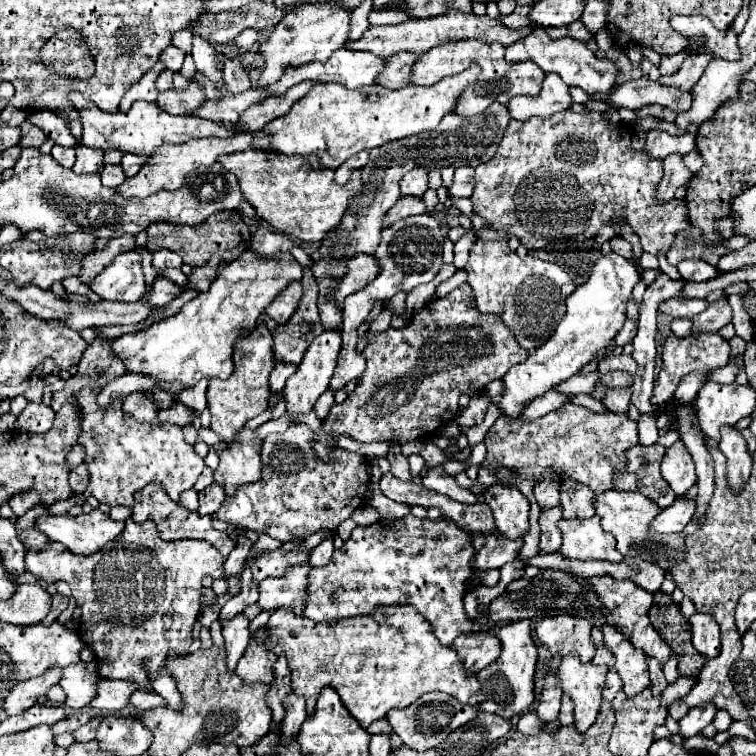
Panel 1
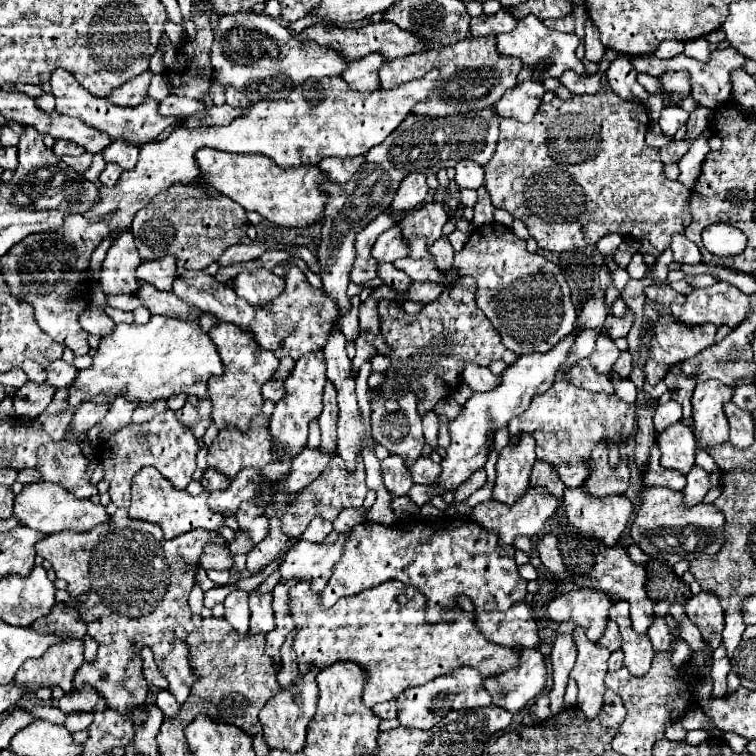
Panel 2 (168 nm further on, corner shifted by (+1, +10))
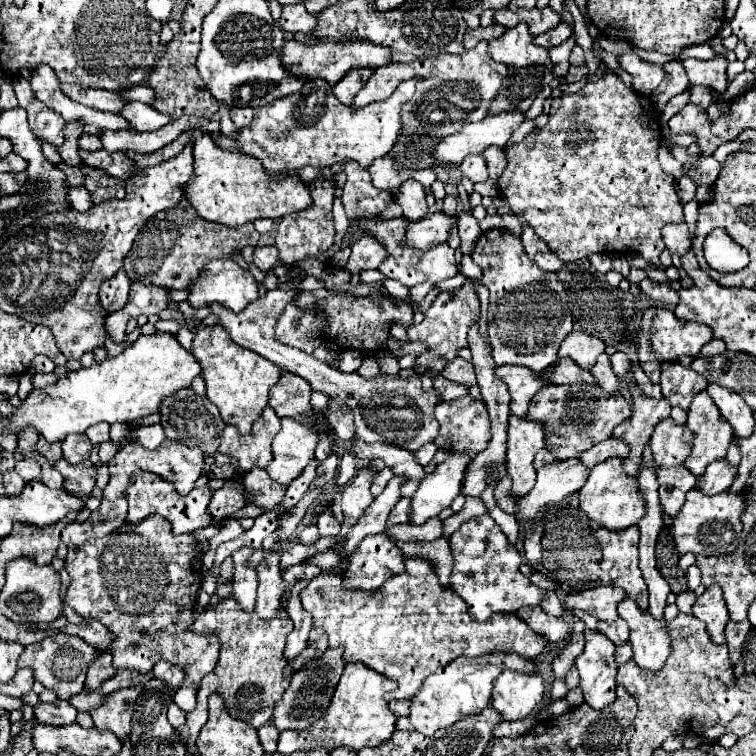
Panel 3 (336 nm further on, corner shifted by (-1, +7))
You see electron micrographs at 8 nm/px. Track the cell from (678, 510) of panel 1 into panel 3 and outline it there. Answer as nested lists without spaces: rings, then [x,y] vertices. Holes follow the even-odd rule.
[[[717,460],[713,464],[707,466],[705,474],[697,478],[697,490],[701,490],[701,494],[707,494],[707,496],[715,496],[715,494],[721,494],[725,492],[733,478],[737,476],[737,468],[735,466],[727,466],[725,460]]]

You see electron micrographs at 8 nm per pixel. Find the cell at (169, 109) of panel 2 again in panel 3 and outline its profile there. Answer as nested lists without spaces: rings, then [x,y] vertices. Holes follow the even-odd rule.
[[[133,102],[127,106],[127,110],[123,110],[121,114],[127,116],[129,124],[133,124],[133,130],[157,130],[163,124],[169,124],[173,120],[171,114],[167,112],[159,112],[147,104],[141,102]]]

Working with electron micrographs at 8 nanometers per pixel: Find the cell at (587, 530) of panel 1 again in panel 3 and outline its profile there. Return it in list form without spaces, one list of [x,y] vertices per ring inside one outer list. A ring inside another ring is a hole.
[[[609,458],[605,462],[597,464],[589,472],[583,488],[579,490],[579,500],[581,500],[579,508],[587,514],[587,518],[591,518],[593,522],[597,522],[609,530],[625,530],[625,528],[637,524],[645,514],[645,506],[639,496],[637,480],[633,476],[625,476],[625,472],[621,472],[619,458]]]

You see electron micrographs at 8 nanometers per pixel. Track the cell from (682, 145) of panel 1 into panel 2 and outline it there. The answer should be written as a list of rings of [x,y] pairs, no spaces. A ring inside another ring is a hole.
[[[671,105],[671,107],[665,107],[665,109],[661,111],[659,125],[661,125],[661,129],[663,129],[665,135],[671,135],[671,137],[673,137],[673,135],[677,133],[677,129],[687,123],[687,119],[689,119],[687,111],[683,111],[681,107]]]

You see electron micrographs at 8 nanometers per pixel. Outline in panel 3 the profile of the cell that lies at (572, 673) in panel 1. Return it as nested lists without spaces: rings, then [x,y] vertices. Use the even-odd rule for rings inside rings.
[[[585,630],[585,650],[577,658],[583,698],[593,710],[603,710],[615,700],[615,644],[601,632]]]

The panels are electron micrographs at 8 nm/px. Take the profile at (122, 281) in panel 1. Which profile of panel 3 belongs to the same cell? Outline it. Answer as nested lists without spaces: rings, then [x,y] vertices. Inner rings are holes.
[[[119,270],[115,276],[111,276],[109,280],[105,280],[101,284],[101,304],[107,312],[117,312],[127,304],[129,298],[129,288],[131,288],[133,280],[125,274],[125,270]]]

